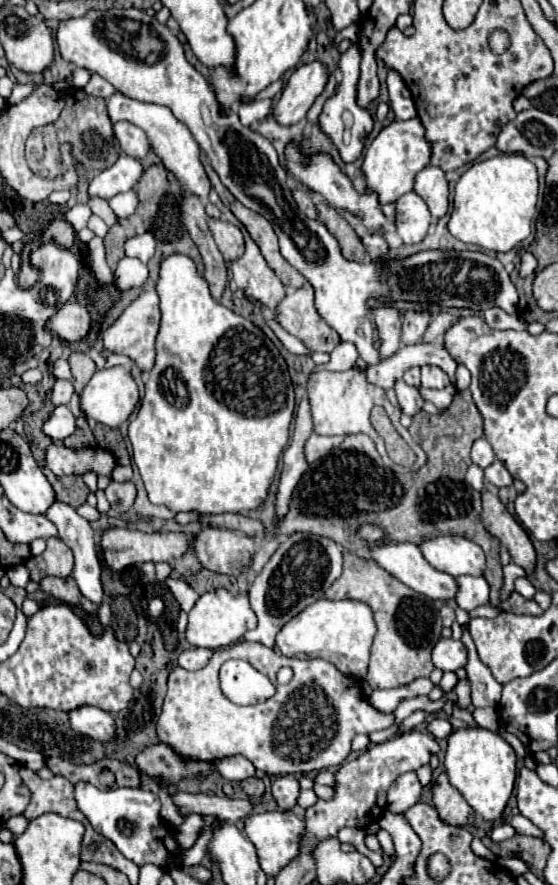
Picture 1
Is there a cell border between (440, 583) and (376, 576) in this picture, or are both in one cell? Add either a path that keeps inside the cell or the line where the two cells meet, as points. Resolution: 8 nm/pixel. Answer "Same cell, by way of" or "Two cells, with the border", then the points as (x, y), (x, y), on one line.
Two cells, with the border (385, 570), (395, 576), (397, 580), (403, 582), (403, 584), (415, 590), (415, 592), (424, 594), (431, 598), (431, 600), (436, 600), (441, 604)

